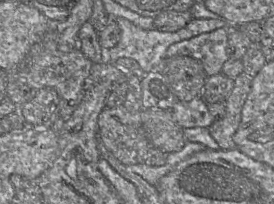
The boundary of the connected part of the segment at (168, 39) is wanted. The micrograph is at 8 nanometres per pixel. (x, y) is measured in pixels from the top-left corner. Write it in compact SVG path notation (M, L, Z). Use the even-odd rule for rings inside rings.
M123 18L115 19L120 29L120 40L111 49L102 49L103 63L114 64L119 58L130 58L136 61L144 73L160 71L165 60L168 47L174 43L191 39L203 33L226 27L226 22L220 19L192 19L185 27L176 32L159 32L155 29L144 30Z

